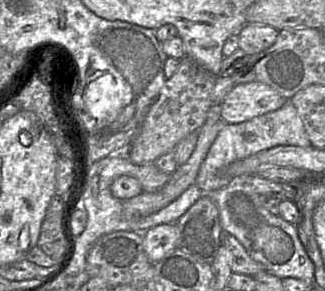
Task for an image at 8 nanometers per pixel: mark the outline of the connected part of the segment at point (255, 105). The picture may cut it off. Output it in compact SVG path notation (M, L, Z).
M265 83L236 84L221 103L220 116L224 123L242 123L276 111L286 101L286 98Z

